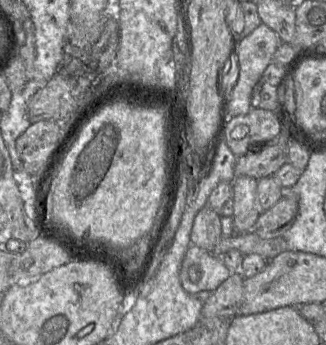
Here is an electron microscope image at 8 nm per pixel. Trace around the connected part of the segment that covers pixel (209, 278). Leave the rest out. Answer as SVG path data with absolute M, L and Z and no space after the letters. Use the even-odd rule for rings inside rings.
M190 244L181 264L179 278L183 289L191 296L201 291L216 290L232 273L224 264L222 256L214 256L209 251ZM189 268L200 270L199 281L194 284L189 279Z

